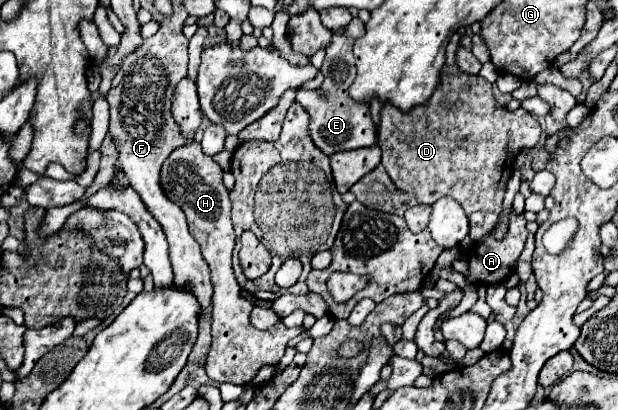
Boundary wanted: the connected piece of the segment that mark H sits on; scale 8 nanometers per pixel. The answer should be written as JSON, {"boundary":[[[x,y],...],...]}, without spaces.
{"boundary":[[[198,142],[176,148],[162,166],[160,176],[166,196],[176,202],[186,218],[192,236],[200,242],[202,254],[212,270],[214,284],[214,318],[212,318],[212,346],[206,358],[206,374],[216,382],[248,384],[258,368],[264,364],[276,364],[286,352],[290,340],[300,334],[300,328],[288,328],[282,322],[270,330],[256,330],[250,322],[252,302],[240,298],[240,286],[232,270],[232,248],[234,248],[234,230],[230,222],[230,190],[222,184],[222,168],[214,162],[212,156],[202,152]]]}

